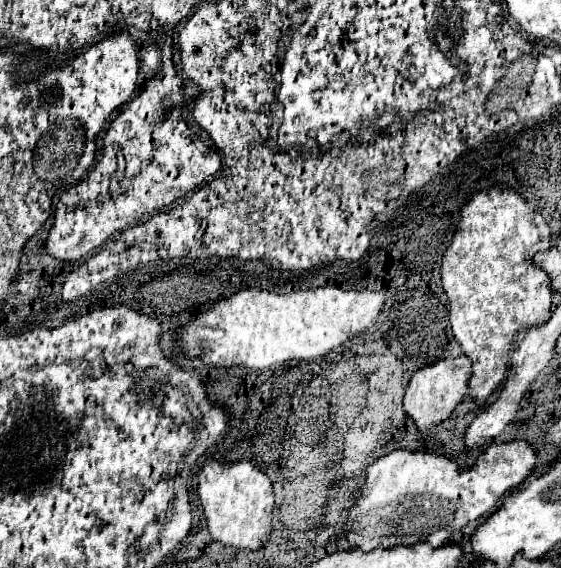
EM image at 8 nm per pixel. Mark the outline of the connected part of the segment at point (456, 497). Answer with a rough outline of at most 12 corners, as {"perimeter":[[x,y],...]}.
{"perimeter":[[490,445],[468,469],[396,449],[348,515],[362,551],[450,535],[492,513],[538,453]]}

